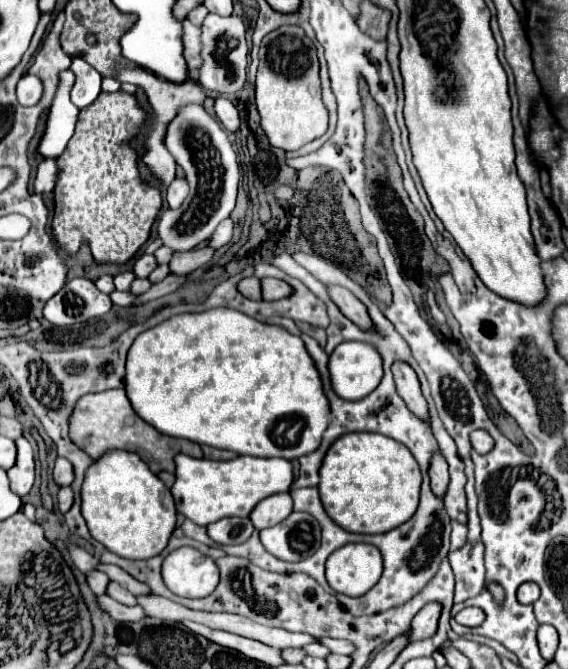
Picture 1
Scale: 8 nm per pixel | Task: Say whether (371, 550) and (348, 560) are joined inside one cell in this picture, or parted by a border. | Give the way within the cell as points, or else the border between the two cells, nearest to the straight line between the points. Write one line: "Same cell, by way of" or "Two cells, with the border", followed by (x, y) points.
Same cell, by way of (360, 553)

